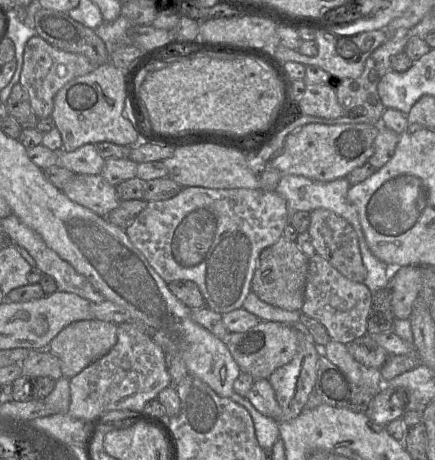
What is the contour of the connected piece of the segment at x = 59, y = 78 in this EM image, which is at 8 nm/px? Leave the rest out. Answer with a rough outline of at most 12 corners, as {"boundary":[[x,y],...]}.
{"boundary":[[36,35],[25,45],[18,83],[37,118],[56,93],[98,66]]}

